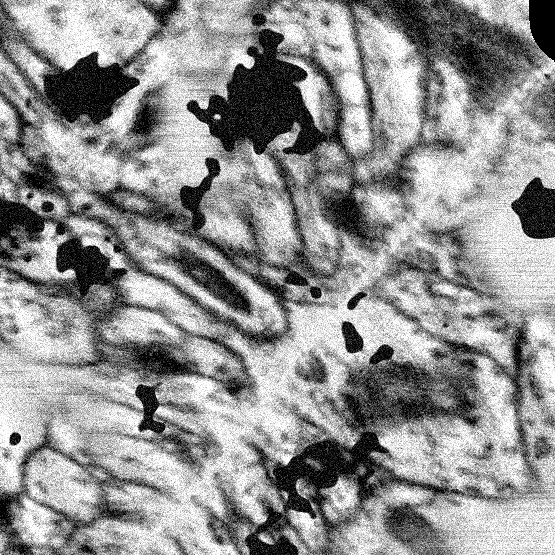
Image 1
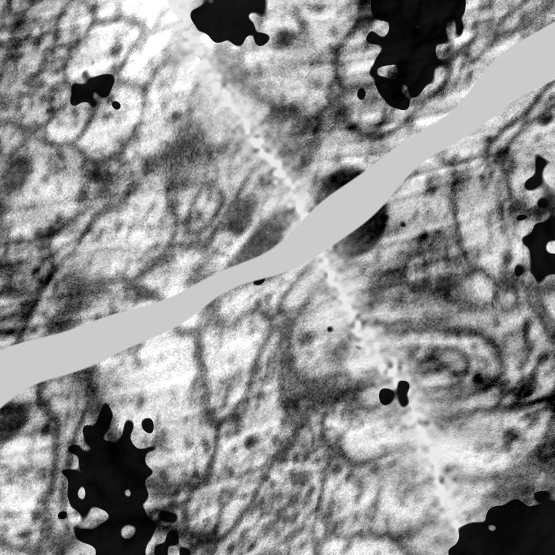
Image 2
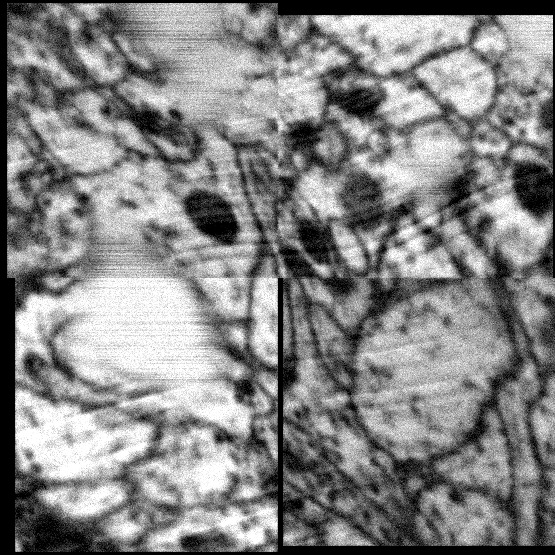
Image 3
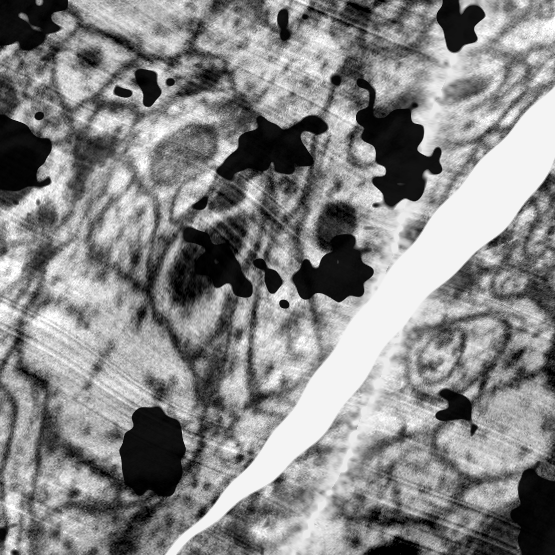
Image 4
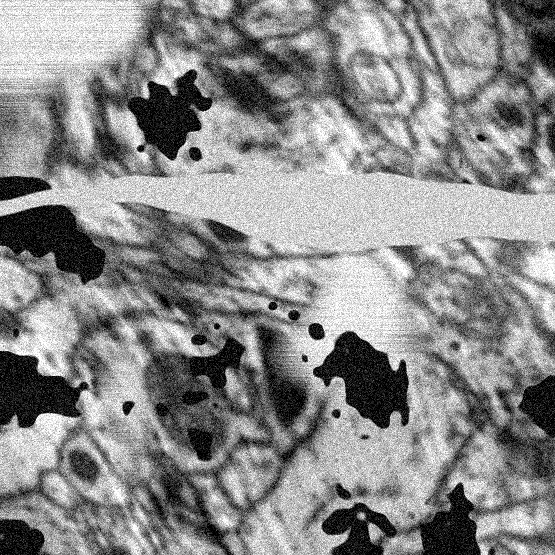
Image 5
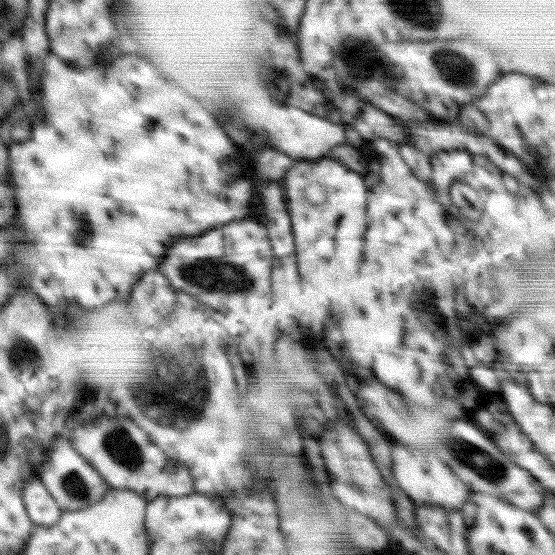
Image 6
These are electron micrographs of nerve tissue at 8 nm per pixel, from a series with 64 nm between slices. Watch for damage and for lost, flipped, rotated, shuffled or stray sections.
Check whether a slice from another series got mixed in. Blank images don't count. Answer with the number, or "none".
none

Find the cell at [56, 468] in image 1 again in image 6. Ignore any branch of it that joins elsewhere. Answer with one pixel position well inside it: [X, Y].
[75, 483]

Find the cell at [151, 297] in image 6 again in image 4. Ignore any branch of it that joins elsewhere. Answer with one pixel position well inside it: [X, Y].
[127, 229]

